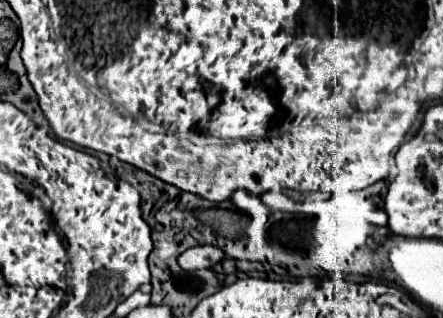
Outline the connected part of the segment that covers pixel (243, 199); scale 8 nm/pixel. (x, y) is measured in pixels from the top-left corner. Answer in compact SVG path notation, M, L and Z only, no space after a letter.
M241 189L234 191L231 200L238 210L246 213L248 212L248 215L250 216L252 213L257 212L259 201L259 204L262 204L261 198L259 200L258 196L253 196Z

